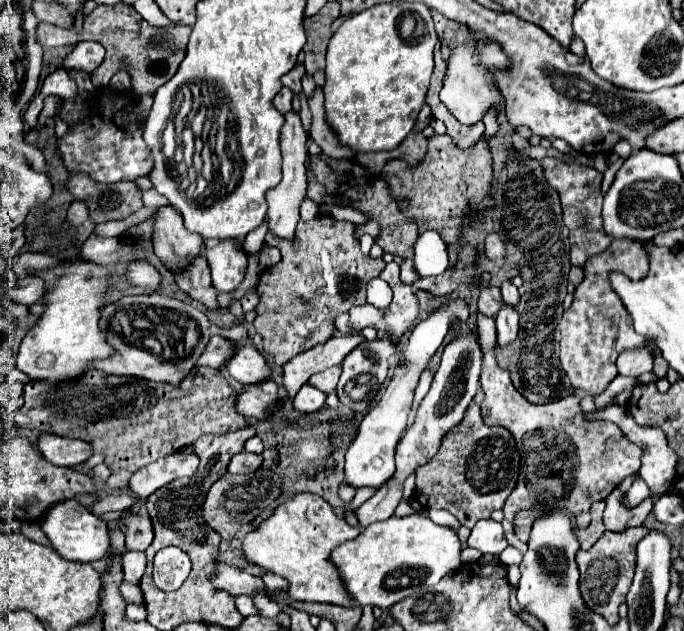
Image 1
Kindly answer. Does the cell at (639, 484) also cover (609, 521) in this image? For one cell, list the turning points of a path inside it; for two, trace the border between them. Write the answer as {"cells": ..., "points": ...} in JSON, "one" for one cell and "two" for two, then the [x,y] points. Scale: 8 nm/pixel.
{"cells":"two","points":[[625,493],[625,503],[627,504],[627,507],[636,507],[638,504],[643,503],[645,499],[651,498]]}

